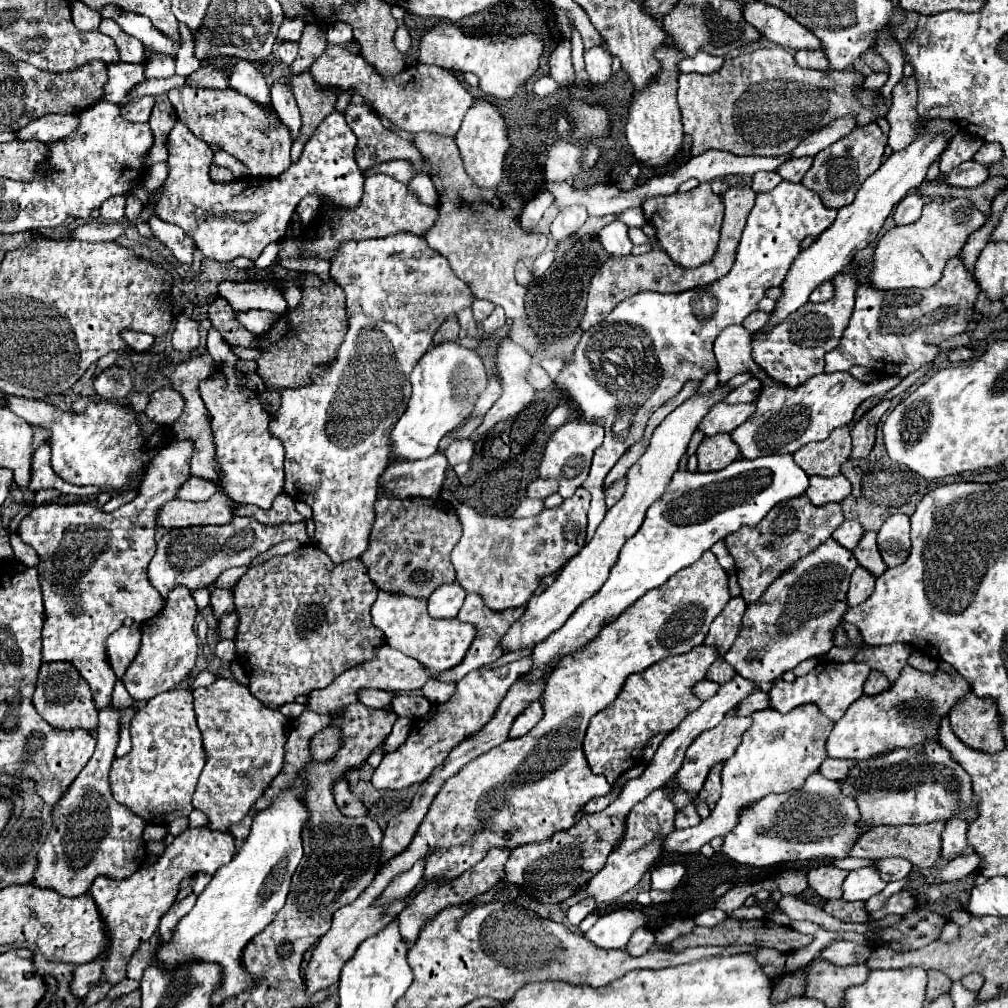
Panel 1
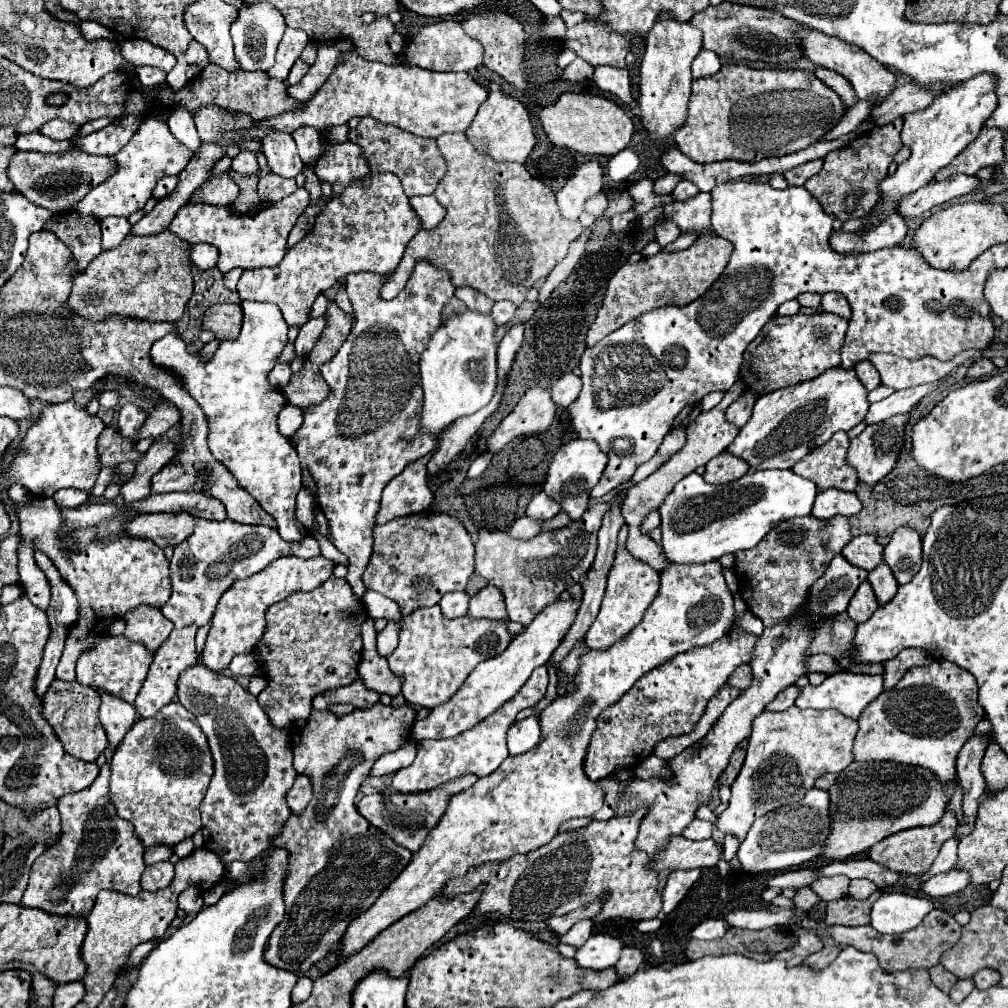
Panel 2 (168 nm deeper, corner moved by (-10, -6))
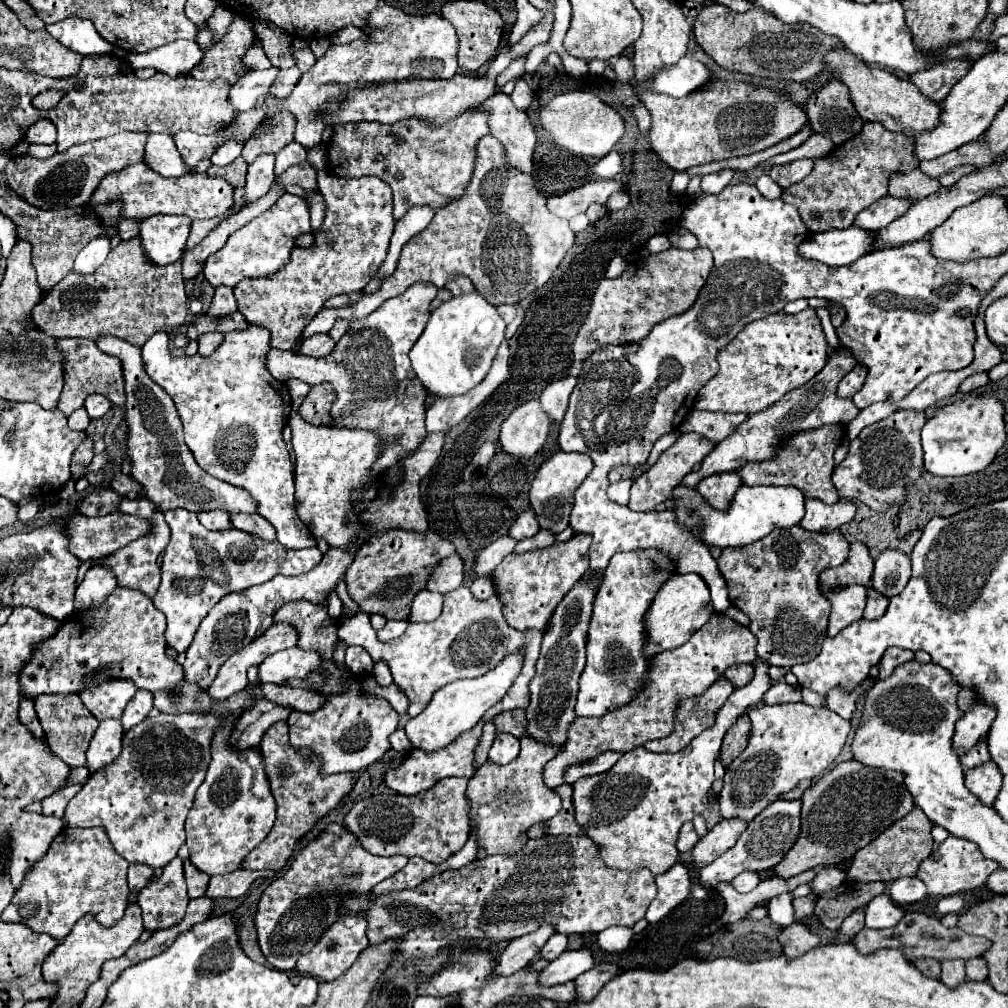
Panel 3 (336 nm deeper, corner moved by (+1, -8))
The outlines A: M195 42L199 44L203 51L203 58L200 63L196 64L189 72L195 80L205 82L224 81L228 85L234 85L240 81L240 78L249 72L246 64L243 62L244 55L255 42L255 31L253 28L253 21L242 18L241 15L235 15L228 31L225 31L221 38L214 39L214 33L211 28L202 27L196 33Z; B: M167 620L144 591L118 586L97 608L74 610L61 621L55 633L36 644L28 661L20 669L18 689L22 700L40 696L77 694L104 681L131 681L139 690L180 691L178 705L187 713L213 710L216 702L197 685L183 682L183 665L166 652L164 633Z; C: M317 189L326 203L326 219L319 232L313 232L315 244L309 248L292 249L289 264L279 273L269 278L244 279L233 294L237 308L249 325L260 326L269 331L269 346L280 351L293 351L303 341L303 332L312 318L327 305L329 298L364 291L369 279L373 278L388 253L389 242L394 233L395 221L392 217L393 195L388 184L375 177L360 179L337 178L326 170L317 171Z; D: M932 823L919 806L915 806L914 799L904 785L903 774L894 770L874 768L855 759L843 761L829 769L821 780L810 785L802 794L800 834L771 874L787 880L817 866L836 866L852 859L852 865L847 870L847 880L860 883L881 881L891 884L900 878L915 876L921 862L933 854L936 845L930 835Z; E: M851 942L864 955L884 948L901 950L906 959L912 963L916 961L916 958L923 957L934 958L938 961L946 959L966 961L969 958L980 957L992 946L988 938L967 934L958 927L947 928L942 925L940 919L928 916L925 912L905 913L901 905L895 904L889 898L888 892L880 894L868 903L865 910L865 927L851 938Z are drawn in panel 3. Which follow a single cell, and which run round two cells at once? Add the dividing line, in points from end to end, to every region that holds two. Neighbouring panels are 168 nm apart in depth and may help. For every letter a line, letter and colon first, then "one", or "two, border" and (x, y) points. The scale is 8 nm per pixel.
A: one
B: one
C: one
D: two, border (914, 804), (907, 813), (896, 819), (874, 839), (860, 848), (853, 855), (852, 859)
E: two, border (905, 913), (889, 927), (865, 927)

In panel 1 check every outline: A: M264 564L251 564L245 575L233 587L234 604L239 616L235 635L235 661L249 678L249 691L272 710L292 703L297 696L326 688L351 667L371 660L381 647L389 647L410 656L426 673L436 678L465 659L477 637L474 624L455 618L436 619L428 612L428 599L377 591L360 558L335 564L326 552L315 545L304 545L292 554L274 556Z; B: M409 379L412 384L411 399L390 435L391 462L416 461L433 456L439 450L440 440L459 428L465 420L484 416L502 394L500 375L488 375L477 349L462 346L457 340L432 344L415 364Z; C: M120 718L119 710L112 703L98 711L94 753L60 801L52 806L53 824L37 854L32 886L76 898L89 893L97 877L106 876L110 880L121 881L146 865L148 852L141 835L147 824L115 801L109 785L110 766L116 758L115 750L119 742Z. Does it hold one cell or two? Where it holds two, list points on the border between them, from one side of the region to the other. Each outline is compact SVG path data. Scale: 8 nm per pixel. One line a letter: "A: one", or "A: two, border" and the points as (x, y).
A: two, border (378, 591), (370, 605), (369, 613), (371, 622), (384, 636), (387, 644)
B: two, border (488, 375), (486, 388), (476, 399), (473, 408), (466, 415), (466, 419)
C: one

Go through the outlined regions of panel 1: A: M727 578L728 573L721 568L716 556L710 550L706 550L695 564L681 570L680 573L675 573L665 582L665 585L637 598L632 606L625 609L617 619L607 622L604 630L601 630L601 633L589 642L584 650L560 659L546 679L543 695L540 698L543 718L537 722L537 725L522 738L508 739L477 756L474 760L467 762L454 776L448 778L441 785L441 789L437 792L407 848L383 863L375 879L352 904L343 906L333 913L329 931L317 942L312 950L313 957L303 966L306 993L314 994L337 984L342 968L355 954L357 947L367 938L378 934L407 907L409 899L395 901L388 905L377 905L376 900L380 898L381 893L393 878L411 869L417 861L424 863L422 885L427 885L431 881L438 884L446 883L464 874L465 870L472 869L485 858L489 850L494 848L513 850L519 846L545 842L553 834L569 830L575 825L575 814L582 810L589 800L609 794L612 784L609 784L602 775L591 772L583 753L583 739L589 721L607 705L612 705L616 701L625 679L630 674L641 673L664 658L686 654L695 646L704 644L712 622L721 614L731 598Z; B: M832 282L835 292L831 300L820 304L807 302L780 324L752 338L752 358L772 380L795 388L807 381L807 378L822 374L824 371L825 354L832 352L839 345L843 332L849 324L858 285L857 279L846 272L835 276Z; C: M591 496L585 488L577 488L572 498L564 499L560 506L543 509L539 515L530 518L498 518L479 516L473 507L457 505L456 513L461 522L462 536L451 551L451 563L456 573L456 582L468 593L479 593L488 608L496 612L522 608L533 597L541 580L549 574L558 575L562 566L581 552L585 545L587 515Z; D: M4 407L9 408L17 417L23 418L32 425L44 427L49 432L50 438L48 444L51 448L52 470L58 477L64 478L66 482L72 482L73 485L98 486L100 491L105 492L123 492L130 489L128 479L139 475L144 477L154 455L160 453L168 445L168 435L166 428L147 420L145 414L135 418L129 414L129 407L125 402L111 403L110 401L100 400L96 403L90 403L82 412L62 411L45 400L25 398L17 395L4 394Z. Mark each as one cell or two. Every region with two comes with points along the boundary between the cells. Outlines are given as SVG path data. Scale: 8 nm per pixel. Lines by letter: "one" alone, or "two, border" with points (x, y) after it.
A: one
B: one
C: one
D: one

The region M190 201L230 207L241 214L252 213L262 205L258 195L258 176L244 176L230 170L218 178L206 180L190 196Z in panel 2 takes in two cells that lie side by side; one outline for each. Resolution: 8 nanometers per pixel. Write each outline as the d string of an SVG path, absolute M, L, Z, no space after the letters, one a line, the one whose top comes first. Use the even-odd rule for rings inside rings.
M230 170L228 175L239 186L239 194L231 203L230 209L241 214L252 213L259 209L262 200L258 195L258 176L244 176L244 174L238 174L233 170Z
M228 173L218 178L206 180L195 193L190 196L192 202L207 202L214 205L231 207L239 194L239 186L231 180Z

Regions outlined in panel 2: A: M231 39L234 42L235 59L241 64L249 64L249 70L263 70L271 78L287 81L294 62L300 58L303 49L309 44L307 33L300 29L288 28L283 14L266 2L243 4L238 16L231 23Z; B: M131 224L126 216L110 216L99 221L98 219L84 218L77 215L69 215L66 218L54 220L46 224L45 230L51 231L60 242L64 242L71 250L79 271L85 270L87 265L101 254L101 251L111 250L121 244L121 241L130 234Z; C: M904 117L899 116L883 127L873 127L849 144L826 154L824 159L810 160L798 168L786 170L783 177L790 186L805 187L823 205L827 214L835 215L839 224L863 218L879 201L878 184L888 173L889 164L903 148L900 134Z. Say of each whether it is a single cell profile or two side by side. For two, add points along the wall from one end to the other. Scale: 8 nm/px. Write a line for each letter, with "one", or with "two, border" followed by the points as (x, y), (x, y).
A: two, border (287, 27), (282, 33), (276, 48), (274, 62), (267, 71)
B: two, border (100, 221), (101, 236), (102, 250)
C: two, border (824, 159), (820, 170), (804, 186)

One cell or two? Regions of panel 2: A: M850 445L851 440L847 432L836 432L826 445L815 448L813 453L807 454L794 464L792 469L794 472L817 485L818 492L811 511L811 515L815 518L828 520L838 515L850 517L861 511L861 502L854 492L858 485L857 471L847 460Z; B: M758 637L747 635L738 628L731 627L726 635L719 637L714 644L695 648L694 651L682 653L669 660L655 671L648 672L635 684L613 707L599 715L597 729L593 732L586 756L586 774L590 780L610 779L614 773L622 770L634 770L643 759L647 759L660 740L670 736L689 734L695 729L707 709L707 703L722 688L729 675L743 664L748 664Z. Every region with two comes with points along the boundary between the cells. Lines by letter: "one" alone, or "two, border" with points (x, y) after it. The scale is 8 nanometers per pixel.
A: two, border (818, 490), (828, 487), (839, 487), (853, 491)
B: one

